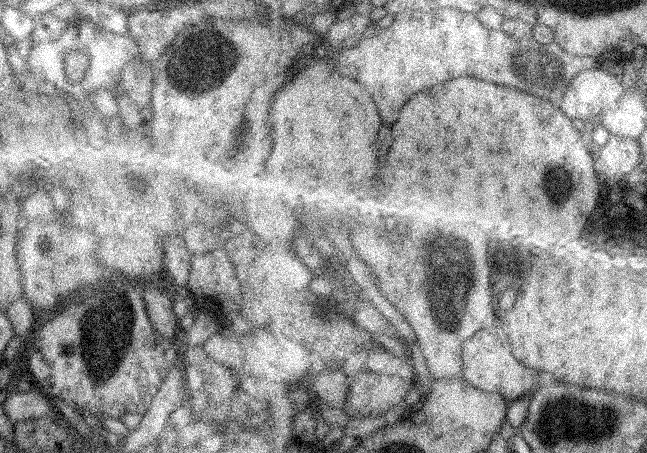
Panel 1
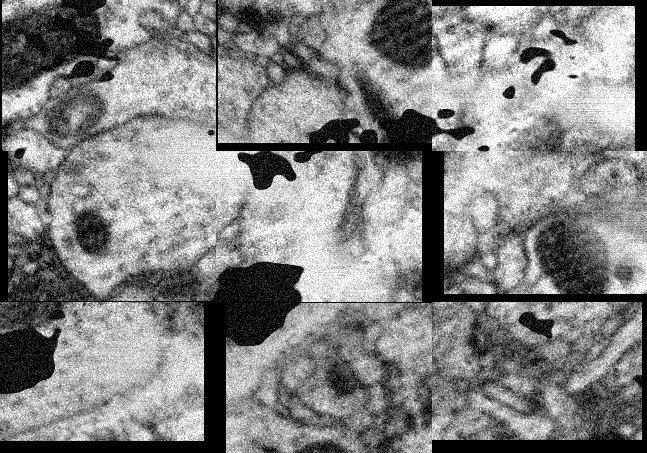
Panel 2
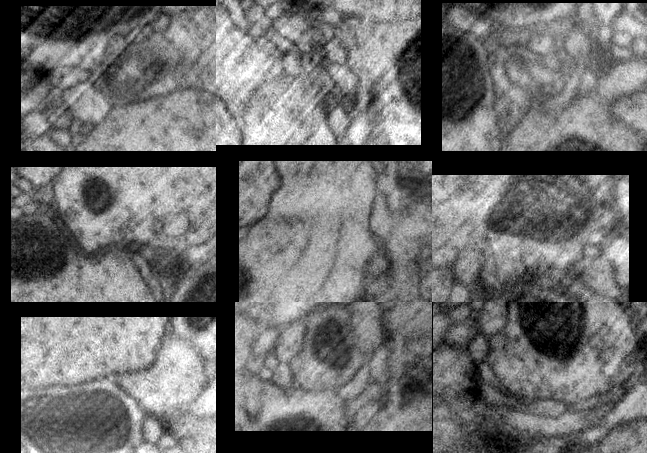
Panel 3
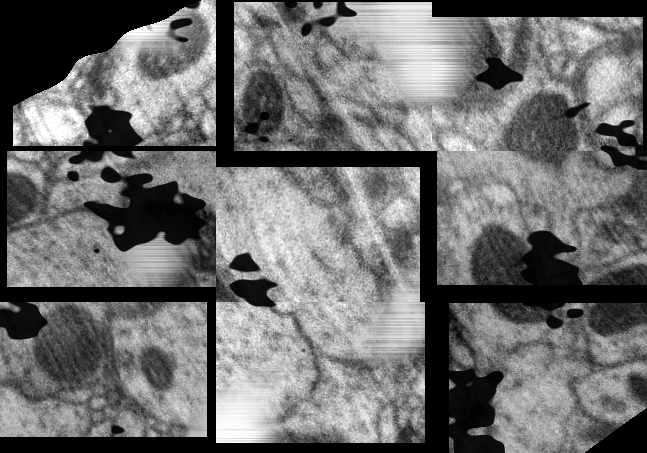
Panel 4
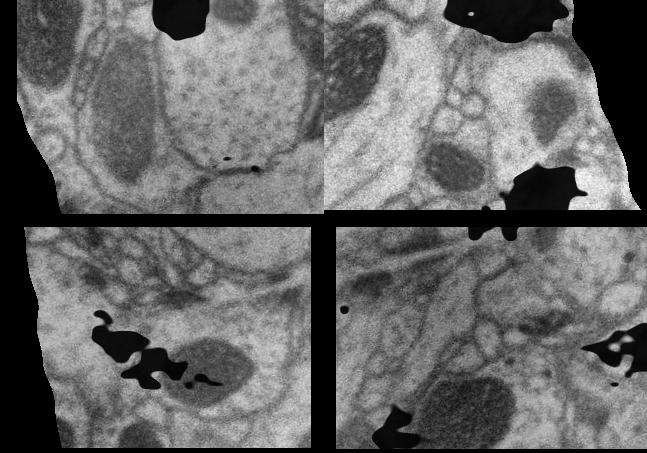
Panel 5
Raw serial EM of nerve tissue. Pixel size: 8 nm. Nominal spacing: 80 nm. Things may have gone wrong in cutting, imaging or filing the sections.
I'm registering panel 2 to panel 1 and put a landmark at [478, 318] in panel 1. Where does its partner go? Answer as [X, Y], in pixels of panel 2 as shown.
[197, 320]

